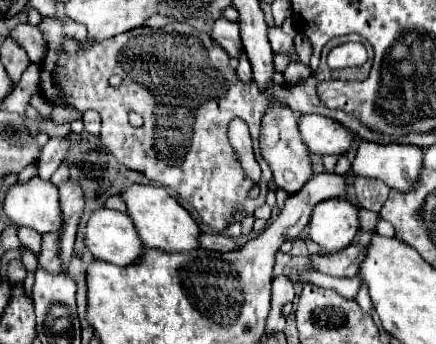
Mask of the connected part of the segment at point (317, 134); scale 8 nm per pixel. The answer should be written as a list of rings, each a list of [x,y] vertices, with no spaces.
[[[307,114],[299,120],[299,130],[303,140],[307,142],[309,150],[313,154],[347,154],[347,150],[353,146],[355,136],[343,128],[337,120],[319,116],[319,114]]]

